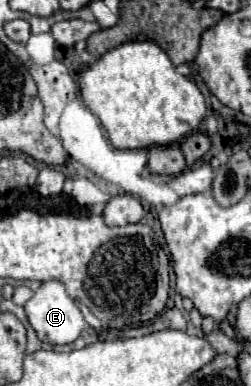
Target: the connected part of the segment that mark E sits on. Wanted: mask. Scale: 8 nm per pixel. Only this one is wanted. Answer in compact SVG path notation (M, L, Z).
M48 280L48 282L42 282L42 286L28 286L32 292L35 292L35 288L37 287L38 290L36 290L36 294L34 294L34 296L32 294L32 298L30 298L26 304L22 304L22 307L24 307L26 316L28 316L28 326L34 328L34 332L38 334L40 340L52 342L52 344L68 344L68 342L74 342L74 340L80 336L80 332L82 332L82 328L84 328L84 324L86 324L84 318L89 326L97 331L108 328L108 326L104 326L104 324L92 314L92 310L90 310L88 306L84 306L84 304L78 302L78 300L75 300L76 304L74 304L74 300L66 294L66 288L64 288L62 282L58 282L58 280Z

